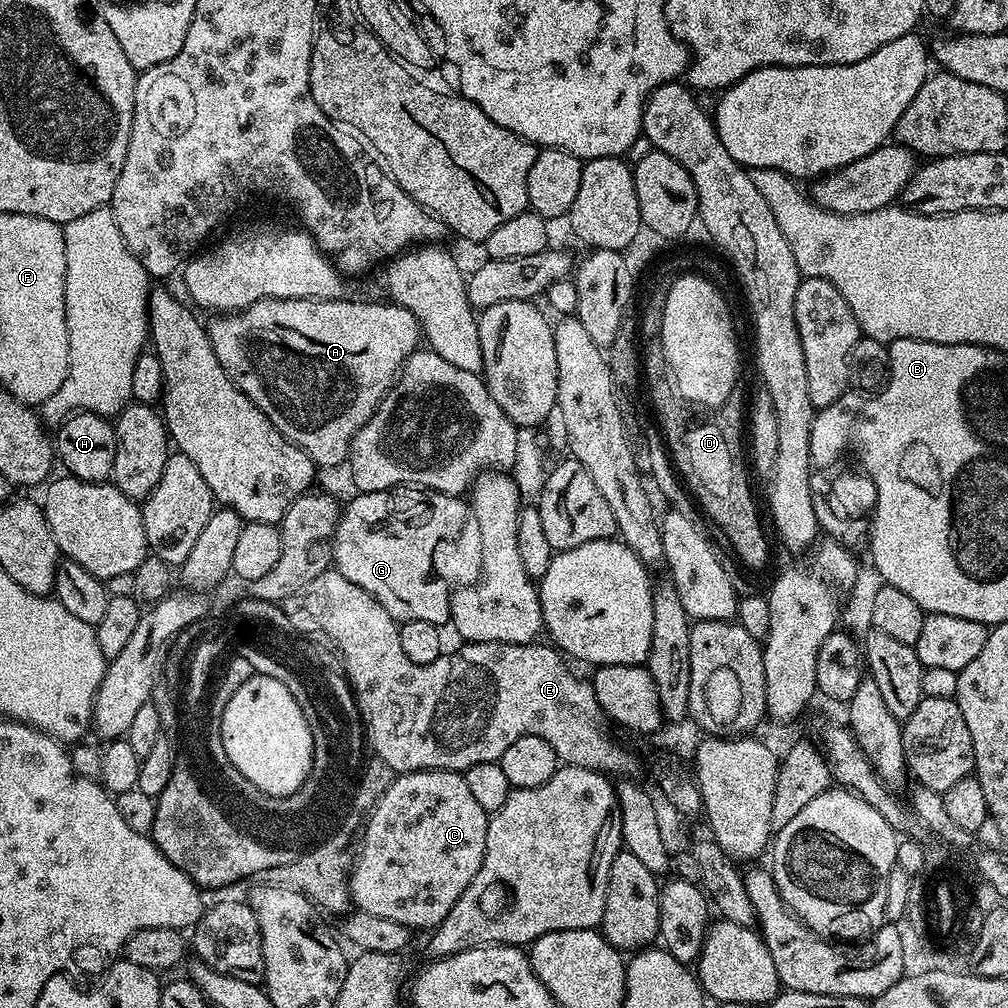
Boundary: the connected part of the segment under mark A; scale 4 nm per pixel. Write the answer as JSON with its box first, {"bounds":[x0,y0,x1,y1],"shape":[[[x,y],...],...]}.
{"bounds":[206,298,422,469],"shape":[[[270,298],[269,300],[254,302],[249,308],[242,308],[239,312],[213,315],[211,317],[212,321],[207,321],[206,324],[210,346],[214,346],[214,354],[222,366],[222,370],[226,370],[226,374],[235,382],[238,390],[242,390],[242,394],[246,394],[246,398],[250,398],[250,402],[254,402],[254,406],[258,406],[258,410],[262,410],[262,414],[266,414],[266,418],[270,418],[273,426],[287,440],[298,445],[311,458],[313,464],[321,469],[336,468],[339,464],[341,467],[347,461],[354,434],[358,434],[360,427],[376,412],[376,407],[380,405],[388,389],[396,383],[396,377],[399,376],[400,369],[404,367],[404,361],[413,352],[417,351],[419,344],[416,343],[421,343],[422,340],[420,323],[416,321],[414,314],[410,314],[410,310],[406,310],[400,304],[391,302],[367,304],[364,300],[348,299],[295,300],[294,298]]]}

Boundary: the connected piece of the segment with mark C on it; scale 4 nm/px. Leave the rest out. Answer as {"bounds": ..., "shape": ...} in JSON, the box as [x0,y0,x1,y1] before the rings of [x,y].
{"bounds":[348,768,489,930],"shape":[[[435,768],[399,773],[386,791],[381,792],[376,807],[363,826],[360,856],[358,852],[348,882],[352,904],[366,914],[378,914],[378,918],[402,922],[402,926],[409,930],[436,928],[446,914],[450,914],[454,902],[462,898],[462,890],[470,886],[474,874],[478,874],[482,866],[489,815],[482,806],[478,806],[472,791],[466,786],[466,778],[459,772]]]}

